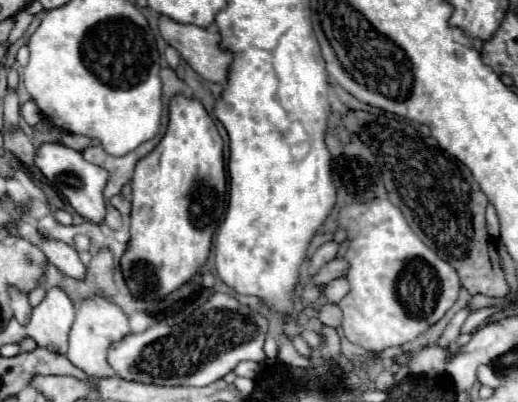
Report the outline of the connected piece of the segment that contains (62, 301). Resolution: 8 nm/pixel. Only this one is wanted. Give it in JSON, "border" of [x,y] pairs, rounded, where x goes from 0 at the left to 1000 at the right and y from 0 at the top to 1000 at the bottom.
{"border":[[[104,709],[89,724],[89,739],[62,774],[62,794],[50,808],[50,833],[77,863],[124,878],[131,863],[131,823],[143,803],[143,754],[131,729]]]}

